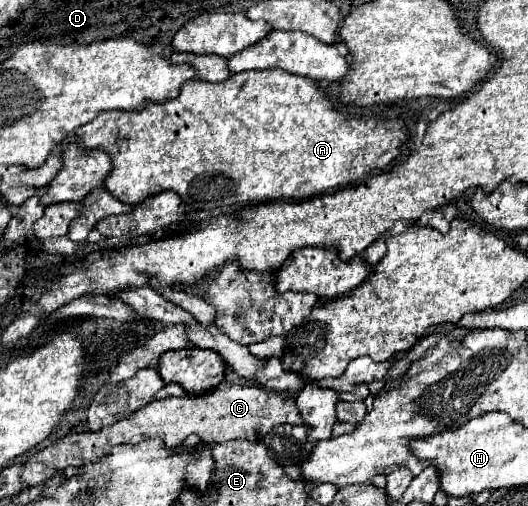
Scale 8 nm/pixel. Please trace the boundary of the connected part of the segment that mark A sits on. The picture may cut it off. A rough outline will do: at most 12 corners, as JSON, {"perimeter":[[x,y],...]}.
{"perimeter":[[283,69],[189,79],[77,133],[103,187],[191,211],[387,167],[401,121]]}

